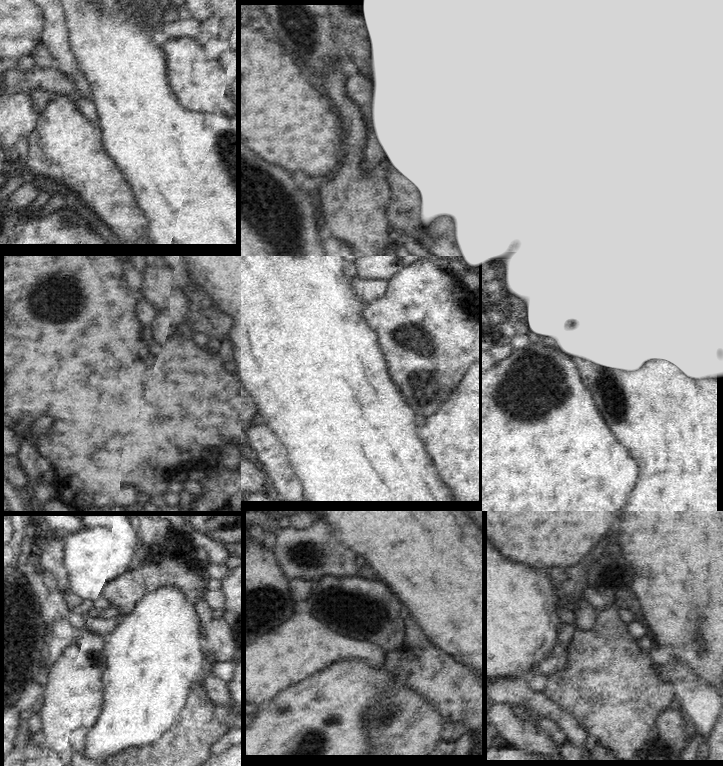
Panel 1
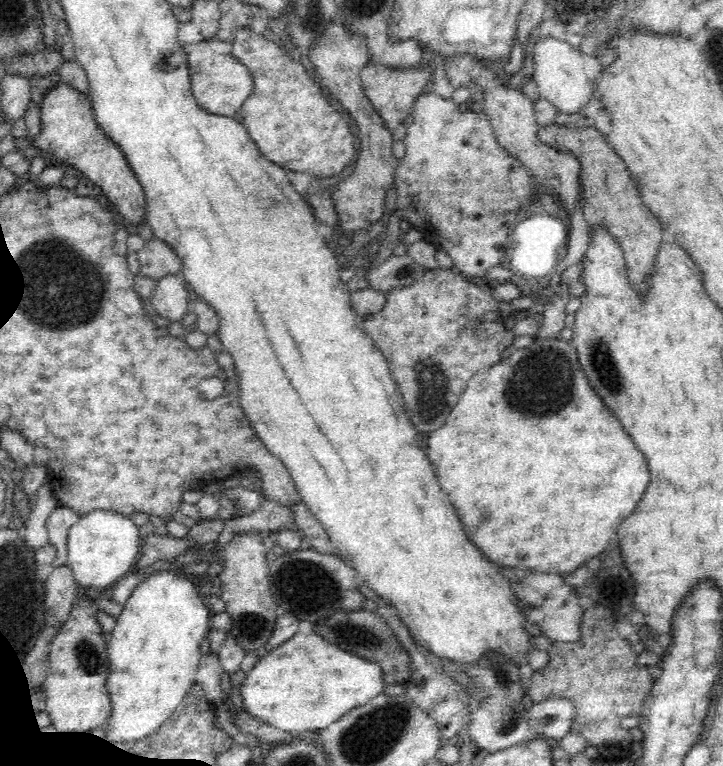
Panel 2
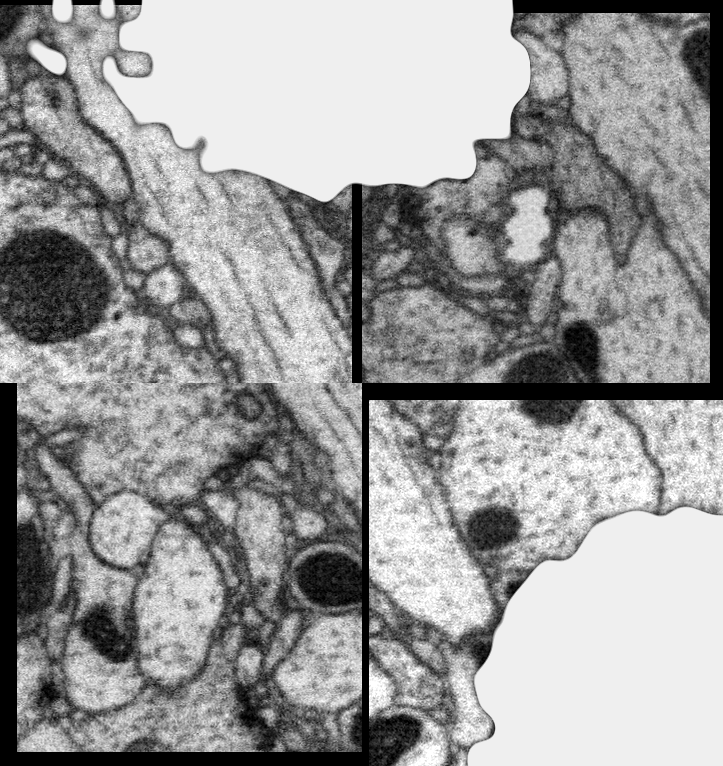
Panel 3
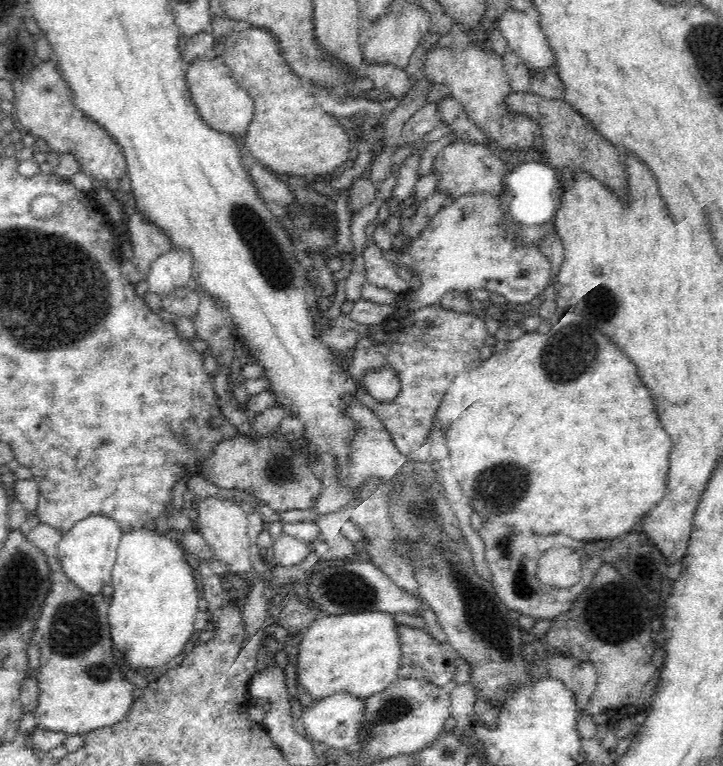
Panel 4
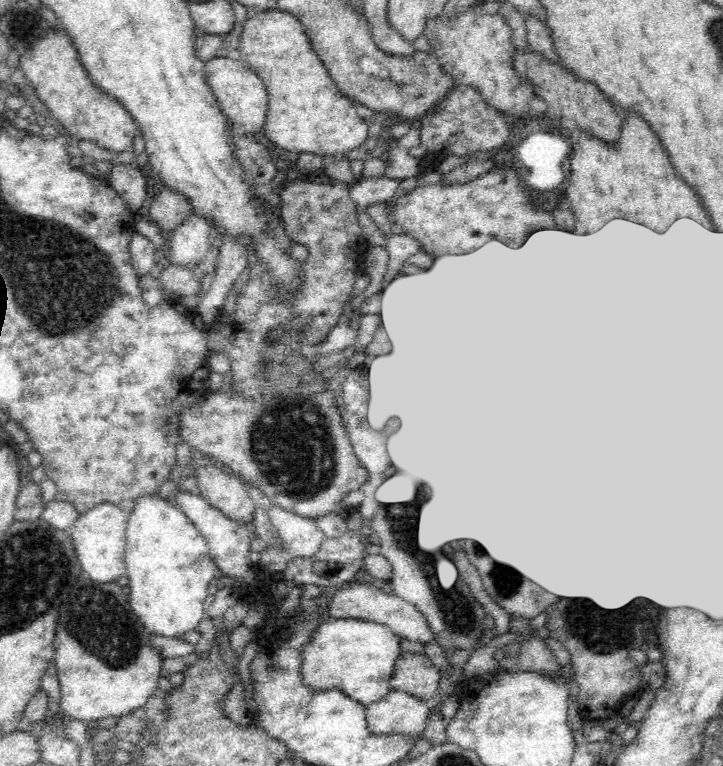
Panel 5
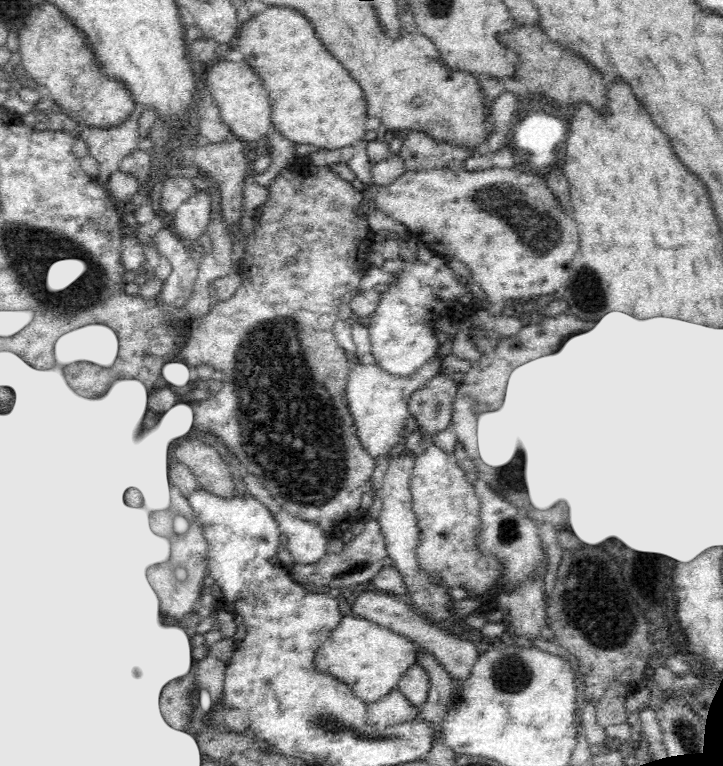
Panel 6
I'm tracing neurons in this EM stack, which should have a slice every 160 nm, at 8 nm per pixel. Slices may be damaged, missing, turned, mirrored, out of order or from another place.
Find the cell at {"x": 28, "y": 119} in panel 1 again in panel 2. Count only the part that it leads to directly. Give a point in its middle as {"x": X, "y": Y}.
{"x": 15, "y": 89}

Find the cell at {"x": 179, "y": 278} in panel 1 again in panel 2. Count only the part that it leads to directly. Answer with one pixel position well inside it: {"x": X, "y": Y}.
{"x": 157, "y": 259}

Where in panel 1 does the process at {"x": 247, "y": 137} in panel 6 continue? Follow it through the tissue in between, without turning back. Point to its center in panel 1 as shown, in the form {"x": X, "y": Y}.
{"x": 201, "y": 84}

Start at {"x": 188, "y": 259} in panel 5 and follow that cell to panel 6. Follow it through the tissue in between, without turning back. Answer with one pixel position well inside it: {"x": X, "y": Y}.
{"x": 192, "y": 220}

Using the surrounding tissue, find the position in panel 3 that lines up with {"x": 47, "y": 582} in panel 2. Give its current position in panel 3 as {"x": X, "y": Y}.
{"x": 63, "y": 567}

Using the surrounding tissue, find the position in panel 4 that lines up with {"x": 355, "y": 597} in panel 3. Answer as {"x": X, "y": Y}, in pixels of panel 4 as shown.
{"x": 351, "y": 601}

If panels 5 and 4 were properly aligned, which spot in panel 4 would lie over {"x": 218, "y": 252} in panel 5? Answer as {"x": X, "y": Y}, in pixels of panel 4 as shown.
{"x": 206, "y": 263}

